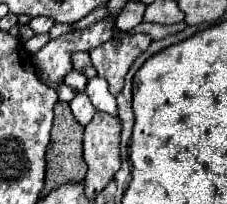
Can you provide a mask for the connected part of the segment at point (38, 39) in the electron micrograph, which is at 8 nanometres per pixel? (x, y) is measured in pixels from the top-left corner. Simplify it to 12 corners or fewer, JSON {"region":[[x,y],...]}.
{"region":[[46,34],[34,35],[24,49],[34,55],[50,41]]}

